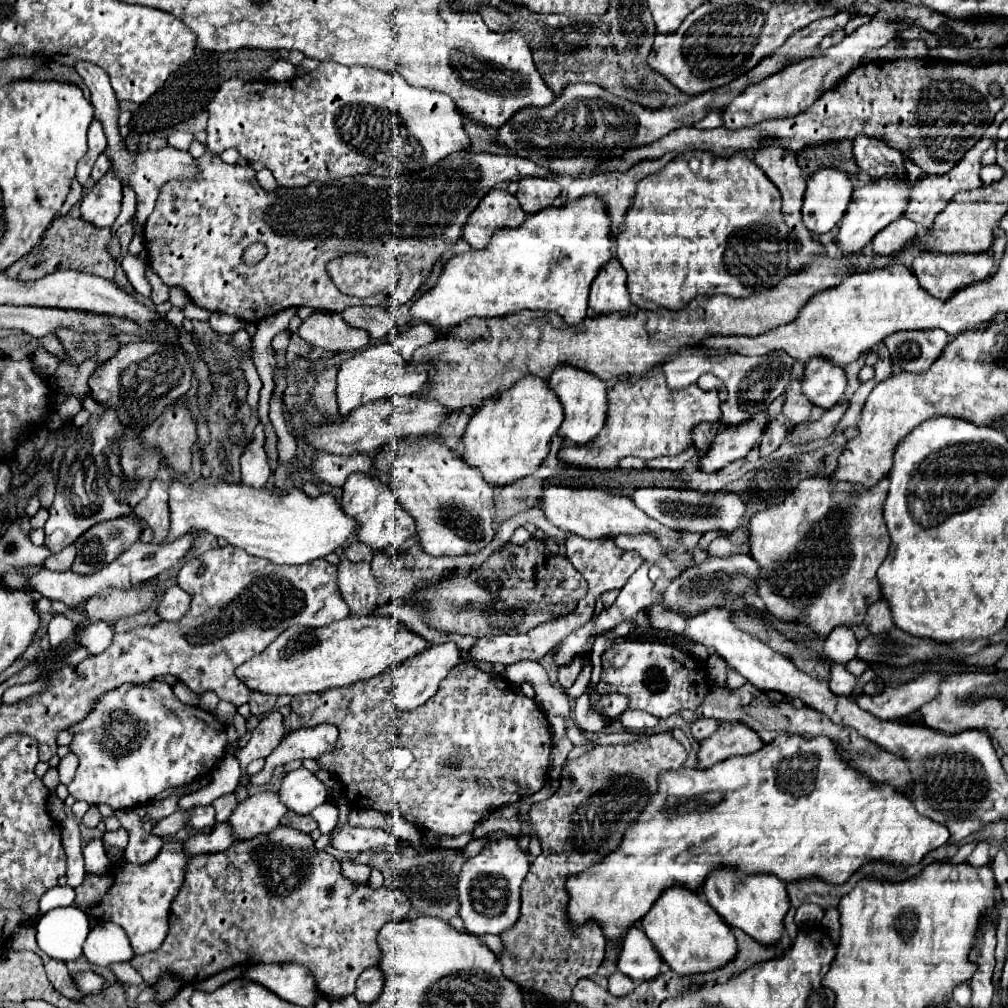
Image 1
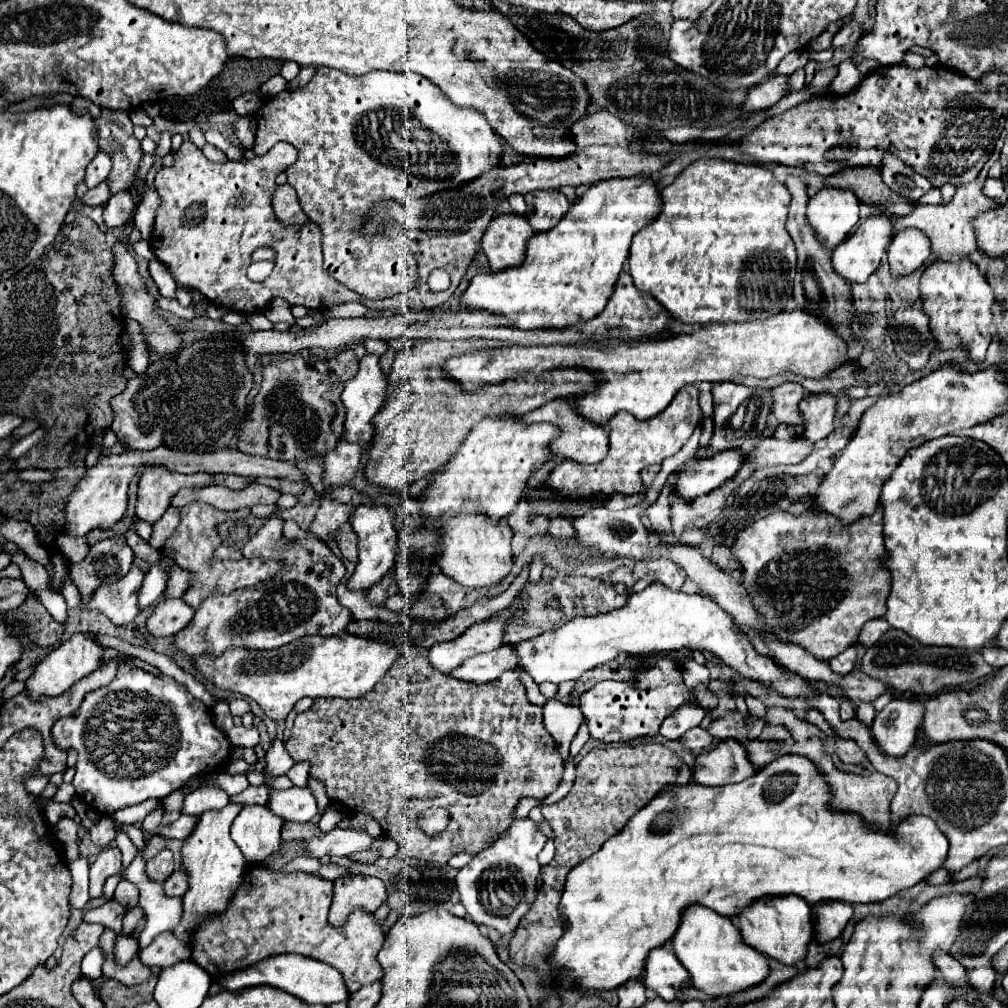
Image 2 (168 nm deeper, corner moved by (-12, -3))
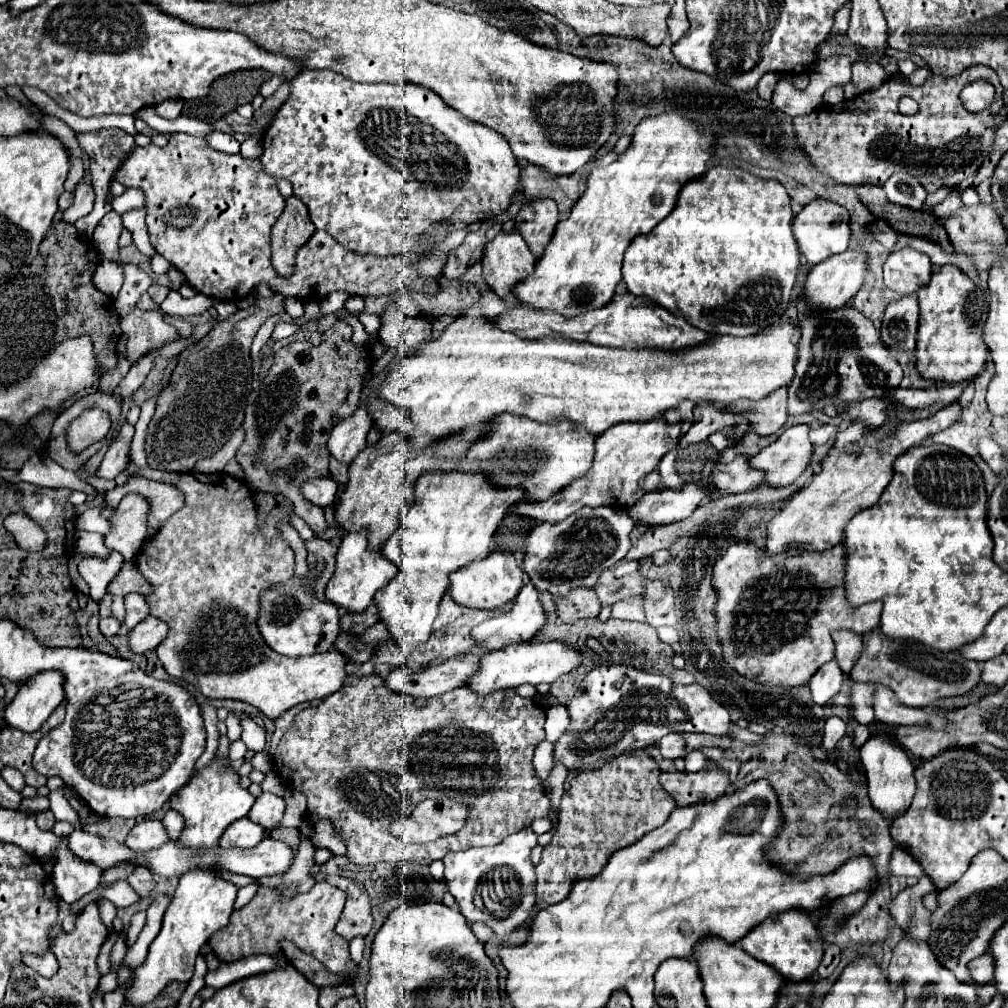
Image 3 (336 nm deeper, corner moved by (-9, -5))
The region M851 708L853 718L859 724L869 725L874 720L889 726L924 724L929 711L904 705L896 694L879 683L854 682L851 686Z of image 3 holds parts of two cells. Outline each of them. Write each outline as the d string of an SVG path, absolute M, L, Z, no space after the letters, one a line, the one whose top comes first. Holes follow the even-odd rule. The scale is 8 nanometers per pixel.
M854 682L854 685L851 686L850 694L855 721L864 725L869 725L869 723L875 721L871 698L871 683Z
M871 682L871 698L876 720L891 727L924 724L929 717L926 709L904 705L886 685Z

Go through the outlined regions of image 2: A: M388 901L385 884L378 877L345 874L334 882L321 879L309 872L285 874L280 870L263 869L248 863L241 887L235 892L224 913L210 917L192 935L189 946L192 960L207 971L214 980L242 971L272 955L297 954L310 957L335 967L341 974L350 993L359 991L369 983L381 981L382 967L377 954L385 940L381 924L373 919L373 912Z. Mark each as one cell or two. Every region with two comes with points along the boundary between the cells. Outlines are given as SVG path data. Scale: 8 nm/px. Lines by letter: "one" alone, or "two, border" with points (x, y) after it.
A: two, border (334, 882), (333, 896), (326, 916), (333, 926), (340, 926), (355, 909), (371, 913)

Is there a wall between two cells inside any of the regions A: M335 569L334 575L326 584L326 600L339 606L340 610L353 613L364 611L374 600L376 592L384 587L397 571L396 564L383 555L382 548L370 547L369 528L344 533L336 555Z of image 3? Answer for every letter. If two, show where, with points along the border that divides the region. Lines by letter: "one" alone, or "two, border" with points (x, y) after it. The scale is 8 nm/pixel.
A: one

